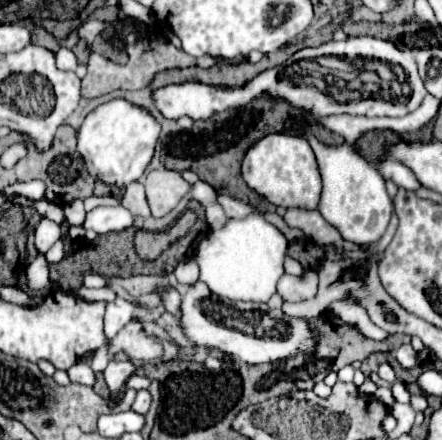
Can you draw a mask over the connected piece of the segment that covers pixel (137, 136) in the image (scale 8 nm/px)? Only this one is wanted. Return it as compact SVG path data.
M112 100L96 110L92 110L80 132L78 132L78 152L88 168L88 174L110 186L124 188L136 182L154 156L154 146L160 134L160 124L144 108L132 106L126 100Z

